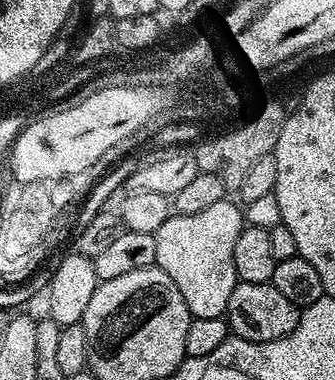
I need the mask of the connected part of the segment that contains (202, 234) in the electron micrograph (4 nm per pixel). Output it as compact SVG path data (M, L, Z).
M227 198L215 202L200 210L200 214L171 214L164 226L154 233L155 265L164 270L172 282L176 282L176 290L180 290L193 318L225 317L228 298L232 298L232 290L240 282L236 262L232 262L232 253L236 238L240 238L244 227L244 212L232 200Z

